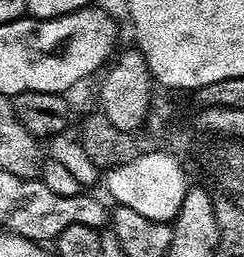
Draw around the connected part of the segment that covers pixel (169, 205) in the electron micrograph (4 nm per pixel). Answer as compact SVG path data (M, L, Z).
M141 151L130 162L107 169L102 176L102 188L113 196L116 204L130 206L130 210L138 210L138 214L151 220L172 222L190 187L190 180L184 177L185 165L181 164L168 152Z

